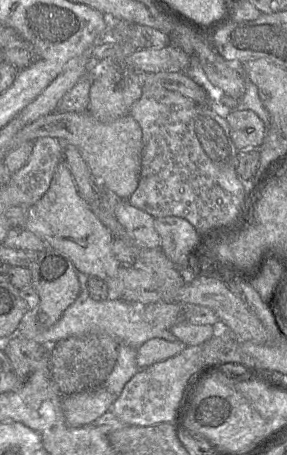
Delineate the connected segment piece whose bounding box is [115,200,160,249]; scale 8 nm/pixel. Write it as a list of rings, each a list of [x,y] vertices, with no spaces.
[[[120,200],[115,217],[139,247],[160,248],[160,236],[154,228],[152,215],[134,207],[128,200]]]

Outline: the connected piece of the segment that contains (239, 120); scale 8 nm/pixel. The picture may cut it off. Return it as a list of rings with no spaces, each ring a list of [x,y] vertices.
[[[235,109],[224,115],[235,148],[240,150],[258,149],[265,137],[265,125],[251,110]]]

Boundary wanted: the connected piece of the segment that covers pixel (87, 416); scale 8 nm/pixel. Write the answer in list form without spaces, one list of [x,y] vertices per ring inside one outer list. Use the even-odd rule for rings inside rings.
[[[103,386],[93,391],[63,396],[62,410],[66,424],[72,428],[92,424],[110,410],[116,398]]]

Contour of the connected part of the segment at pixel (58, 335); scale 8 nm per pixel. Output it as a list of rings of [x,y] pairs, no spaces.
[[[77,269],[76,273],[80,283],[80,294],[74,303],[65,310],[61,318],[50,328],[39,329],[37,326],[37,309],[28,310],[18,325],[16,335],[28,340],[33,340],[44,347],[51,347],[60,340],[70,337],[107,334],[118,342],[118,351],[119,344],[125,344],[138,349],[146,341],[153,338],[160,338],[169,342],[177,341],[177,338],[170,330],[155,328],[146,321],[146,305],[140,302],[111,298],[102,301],[92,299],[87,287],[89,276]]]

